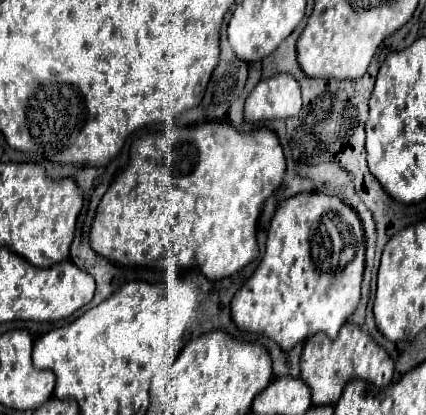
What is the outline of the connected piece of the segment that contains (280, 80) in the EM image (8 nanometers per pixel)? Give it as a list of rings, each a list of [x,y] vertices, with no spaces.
[[[273,75],[261,79],[245,101],[245,121],[289,119],[301,111],[299,83],[291,75]]]

